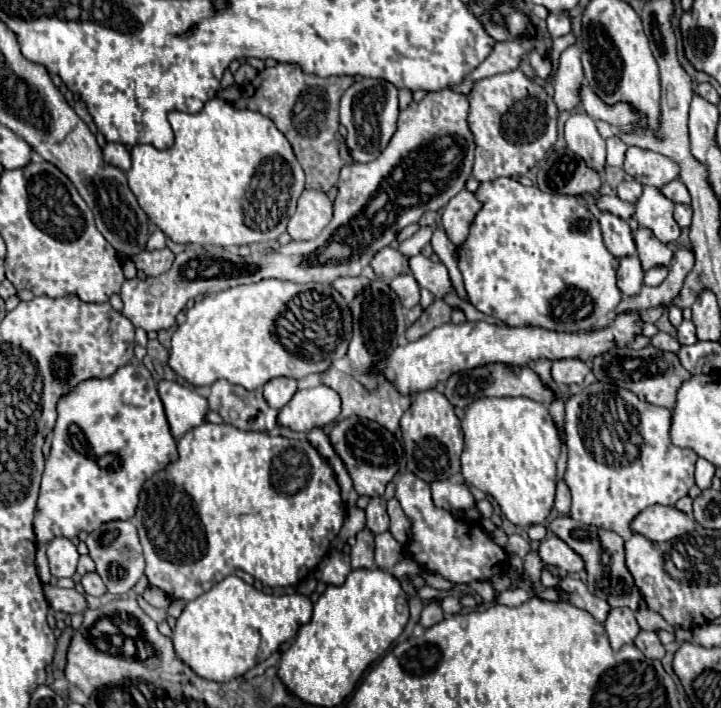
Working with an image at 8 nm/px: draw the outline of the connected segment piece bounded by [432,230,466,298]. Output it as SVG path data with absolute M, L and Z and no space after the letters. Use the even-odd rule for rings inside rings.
M440 230L434 232L434 236L432 236L432 248L434 248L434 252L440 256L440 260L448 266L448 272L450 272L452 284L454 284L454 288L456 288L456 294L462 296L462 298L466 298L466 290L464 290L462 276L460 276L460 270L458 270L458 264L456 264L456 256L454 256L456 246L454 246L452 242L448 242L446 236L442 238L442 234L444 234L444 232L440 232ZM440 240L444 240L444 244L440 244Z

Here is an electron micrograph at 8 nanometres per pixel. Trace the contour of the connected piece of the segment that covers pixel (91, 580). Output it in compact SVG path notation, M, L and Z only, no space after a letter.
M96 572L84 574L82 576L82 586L84 586L84 592L92 594L92 596L102 596L106 592L106 586L104 586L102 578Z

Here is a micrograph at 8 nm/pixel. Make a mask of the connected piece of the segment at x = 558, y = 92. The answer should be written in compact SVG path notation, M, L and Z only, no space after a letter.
M570 46L560 56L560 66L556 72L554 82L554 102L558 112L574 110L580 102L578 90L584 82L582 64L580 64L580 50L578 46Z

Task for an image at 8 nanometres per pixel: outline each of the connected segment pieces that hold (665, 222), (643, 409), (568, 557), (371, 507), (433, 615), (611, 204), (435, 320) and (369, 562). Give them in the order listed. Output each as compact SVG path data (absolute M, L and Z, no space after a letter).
M644 186L644 192L636 202L636 220L640 226L650 228L664 244L670 244L680 236L680 226L674 220L674 202L664 198L656 186Z
M594 382L588 384L580 394L566 400L564 412L564 432L568 444L568 466L564 482L572 492L572 512L570 516L578 522L612 530L622 538L630 538L632 518L652 506L664 504L674 506L680 498L688 494L694 486L694 464L698 460L694 450L678 448L670 440L672 412L660 406L652 406L640 400L626 388L616 388L614 384Z
M550 534L546 540L540 542L538 554L546 564L558 566L560 572L564 572L564 574L584 570L584 560L564 540L556 538L554 534Z
M372 498L366 506L366 526L374 534L382 534L388 530L388 514L386 514L386 498Z
M432 602L432 604L424 606L418 624L424 626L424 628L430 628L430 626L434 626L436 622L440 622L442 618L444 618L444 612L440 610L440 604L438 604L438 602Z
M598 196L596 204L598 204L600 210L612 212L612 214L624 218L624 220L630 220L634 216L634 206L630 202L620 200L618 196Z
M442 298L434 300L430 304L430 308L420 316L420 320L416 320L414 326L408 328L408 340L410 342L420 340L428 332L432 332L436 326L442 326L442 324L450 322L450 314L452 314L452 308Z
M368 528L358 532L356 544L354 544L352 552L350 552L350 560L352 560L354 570L376 566L374 564L374 534Z

